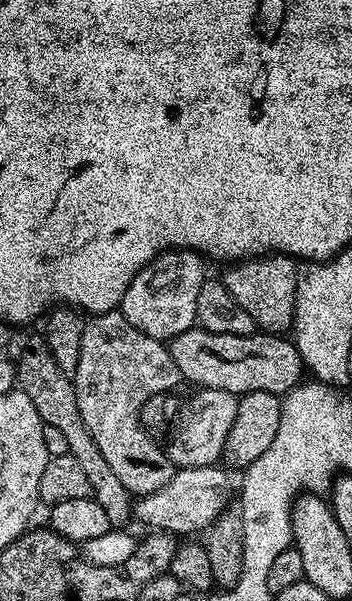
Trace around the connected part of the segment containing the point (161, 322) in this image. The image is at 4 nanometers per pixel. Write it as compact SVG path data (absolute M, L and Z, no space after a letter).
M163 250L135 276L132 284L128 284L128 292L124 292L122 297L121 314L128 320L128 324L132 324L132 328L140 328L140 332L153 338L169 340L180 336L180 332L195 329L198 321L196 299L200 296L200 288L208 281L205 264L203 255L196 250Z

